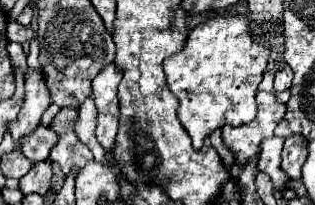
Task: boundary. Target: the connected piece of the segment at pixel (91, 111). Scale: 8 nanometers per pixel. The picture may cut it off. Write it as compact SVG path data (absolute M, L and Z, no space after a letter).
M89 97L81 107L79 107L79 115L77 115L77 121L73 123L73 129L79 137L81 143L85 143L93 157L101 163L105 163L105 151L101 149L101 145L97 145L97 139L95 139L95 125L97 125L97 113L95 113L95 103L93 99Z

